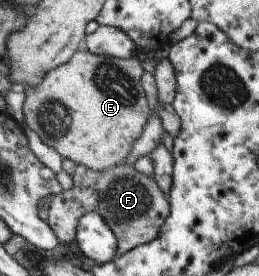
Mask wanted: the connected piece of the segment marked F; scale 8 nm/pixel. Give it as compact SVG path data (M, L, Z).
M129 163L117 165L105 172L94 171L78 165L73 173L73 184L81 188L92 188L100 194L99 213L111 224L118 238L116 258L139 245L155 240L163 228L172 206L154 175L146 175Z

